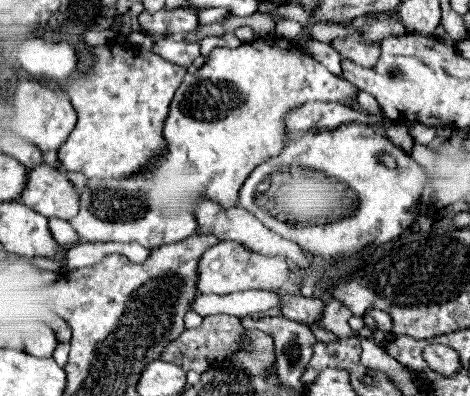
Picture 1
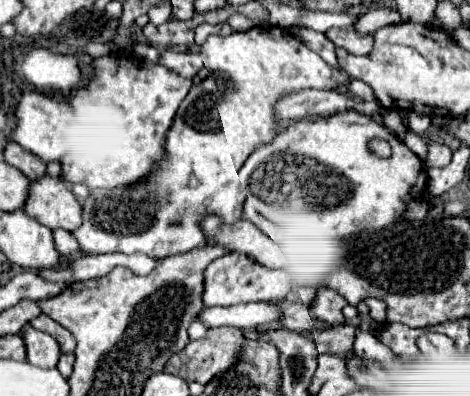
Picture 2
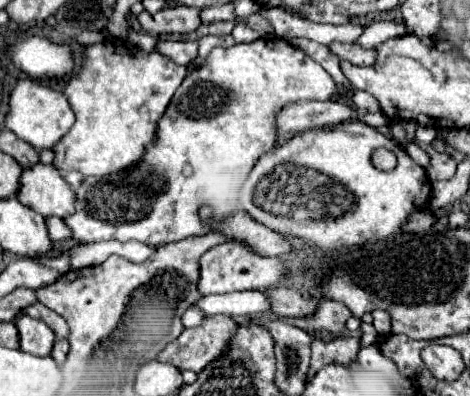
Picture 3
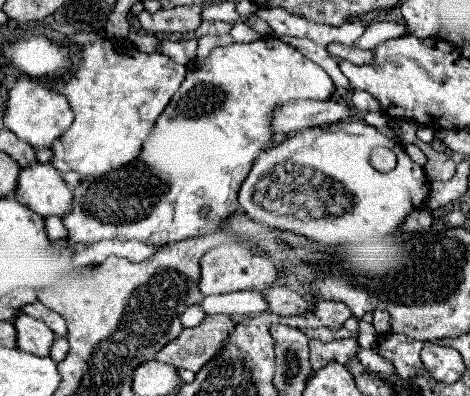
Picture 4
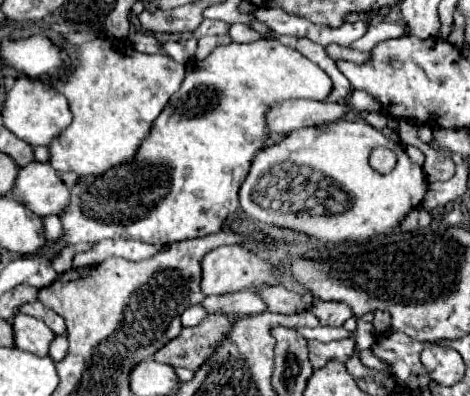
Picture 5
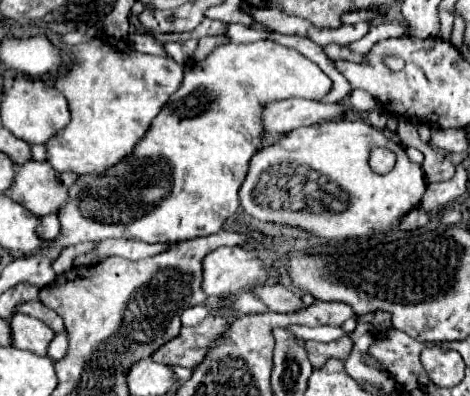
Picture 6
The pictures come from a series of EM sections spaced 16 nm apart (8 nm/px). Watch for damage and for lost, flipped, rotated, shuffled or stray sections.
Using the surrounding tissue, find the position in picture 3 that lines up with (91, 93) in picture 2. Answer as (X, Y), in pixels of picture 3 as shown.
(86, 81)

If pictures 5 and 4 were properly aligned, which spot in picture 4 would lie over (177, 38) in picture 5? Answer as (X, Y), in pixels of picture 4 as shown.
(177, 38)

